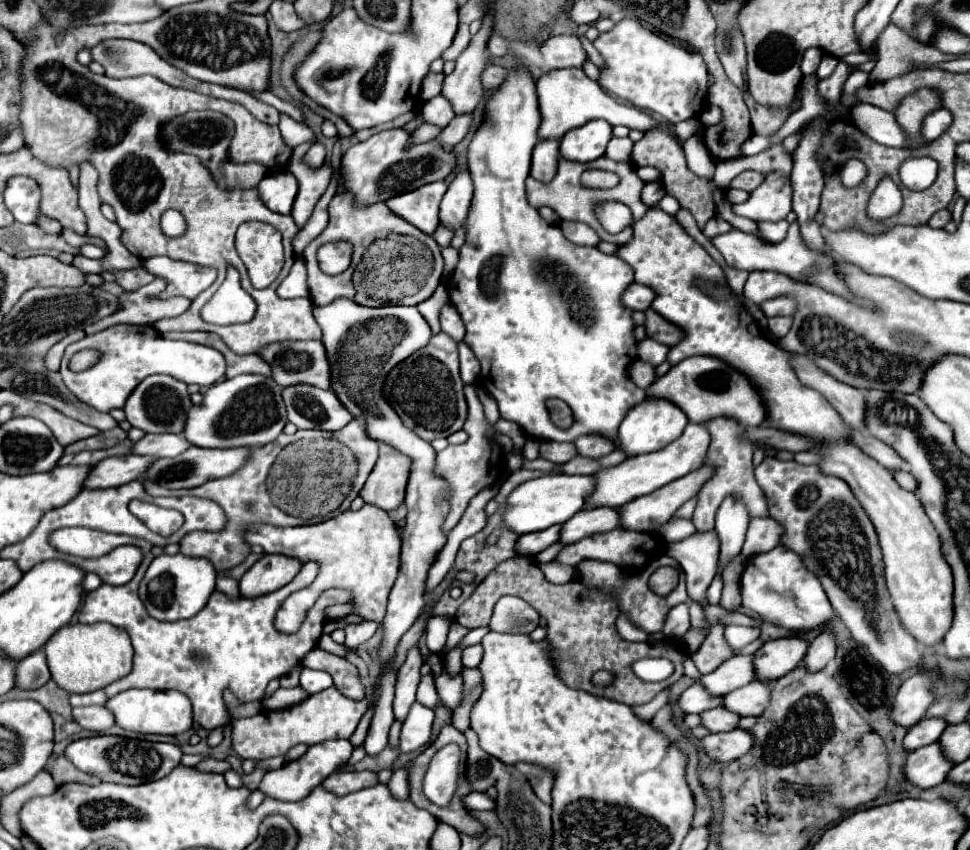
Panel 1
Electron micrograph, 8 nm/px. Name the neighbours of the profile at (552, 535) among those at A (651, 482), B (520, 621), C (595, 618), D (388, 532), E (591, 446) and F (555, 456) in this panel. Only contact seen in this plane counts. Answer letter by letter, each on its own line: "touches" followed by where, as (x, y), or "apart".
A: apart
B: apart
C: touches (523, 556)
D: apart
E: apart
F: apart

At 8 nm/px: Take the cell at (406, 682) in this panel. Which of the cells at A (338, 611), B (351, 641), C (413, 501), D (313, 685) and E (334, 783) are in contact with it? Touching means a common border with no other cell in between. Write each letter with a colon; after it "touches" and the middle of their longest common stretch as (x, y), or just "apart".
A: apart
B: apart
C: touches (393, 693)
D: apart
E: apart

